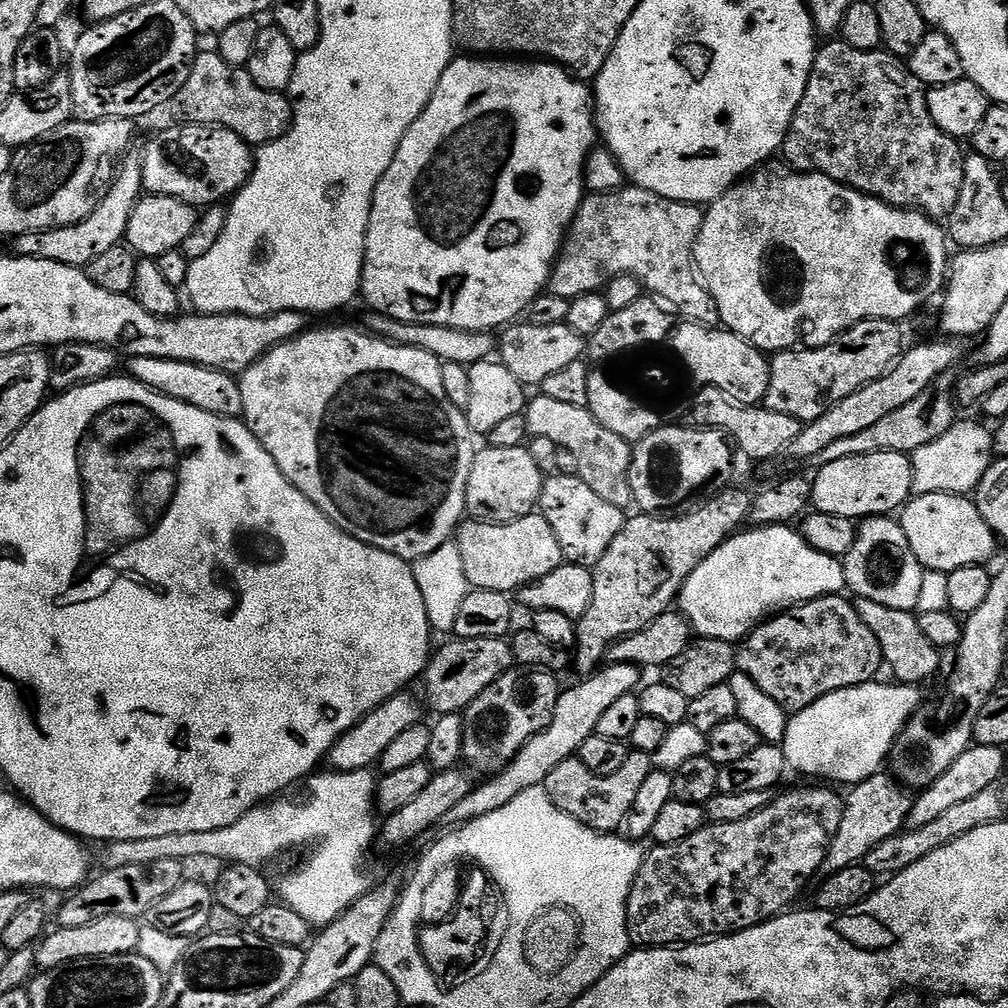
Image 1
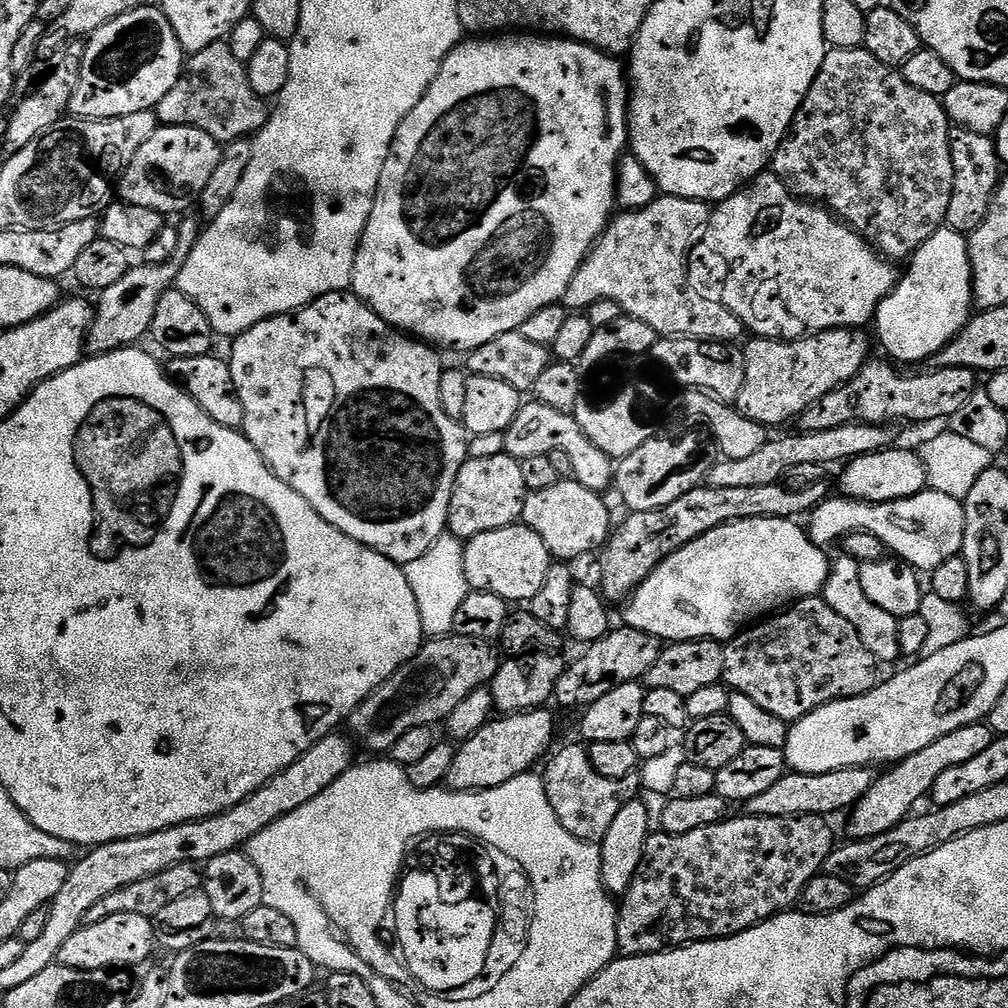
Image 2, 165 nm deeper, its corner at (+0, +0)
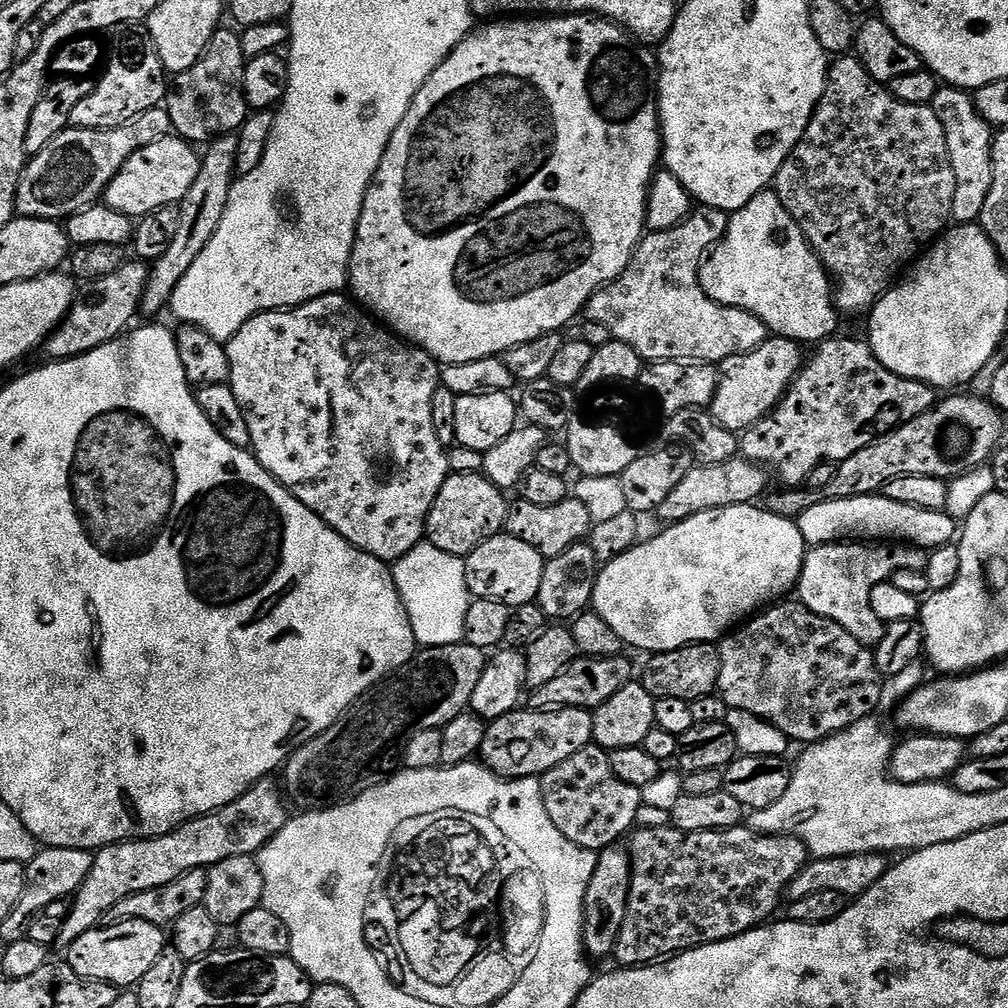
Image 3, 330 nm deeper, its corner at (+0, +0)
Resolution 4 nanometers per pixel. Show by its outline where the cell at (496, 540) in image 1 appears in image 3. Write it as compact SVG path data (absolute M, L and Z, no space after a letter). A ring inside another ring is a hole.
M507 534L486 538L486 542L477 546L469 556L463 557L466 586L477 600L502 602L511 609L526 606L533 603L538 594L545 559L545 556L538 554L538 550L534 550L534 546L522 542L522 538Z

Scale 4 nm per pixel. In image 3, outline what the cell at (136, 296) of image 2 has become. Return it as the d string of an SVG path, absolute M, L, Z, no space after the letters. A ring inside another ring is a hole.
M235 135L219 136L218 139L211 141L205 148L208 149L203 149L198 178L194 178L194 186L190 186L190 190L186 190L186 194L180 199L178 205L180 209L178 214L178 234L175 236L174 242L170 242L166 254L162 254L162 258L151 261L142 305L143 315L148 315L148 318L159 317L156 315L163 308L165 311L171 305L174 290L178 286L178 282L182 282L182 274L186 274L186 270L190 270L190 266L194 266L194 258L198 258L198 254L202 254L202 250L206 250L206 242L210 242L210 238L214 238L214 230L218 230L218 222L222 222L222 214L226 214L226 202L230 198L232 181L237 179L238 176L236 171L238 142Z

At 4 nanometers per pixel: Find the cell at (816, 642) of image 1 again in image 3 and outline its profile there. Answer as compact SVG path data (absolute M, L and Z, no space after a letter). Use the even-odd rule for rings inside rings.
M776 602L771 606L765 607L759 614L753 615L747 622L741 623L739 627L728 633L719 641L720 650L720 669L718 670L718 695L725 701L729 708L734 710L746 710L746 714L754 714L782 730L782 734L788 736L789 741L796 742L801 740L801 745L811 746L819 744L821 740L828 739L838 732L847 732L855 724L867 721L868 716L875 708L881 707L880 690L882 687L882 677L876 671L876 658L873 649L868 648L854 634L846 634L838 622L834 622L825 616L814 614L802 603L793 602L793 604L784 604L788 602Z

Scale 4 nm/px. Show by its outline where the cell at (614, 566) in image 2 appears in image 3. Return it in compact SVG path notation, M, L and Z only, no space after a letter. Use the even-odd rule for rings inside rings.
M960 394L949 395L952 396L949 400L941 399L930 410L926 410L926 414L918 414L918 418L906 422L901 428L887 432L885 436L879 436L872 444L862 446L862 450L850 454L850 458L839 461L834 478L822 491L819 488L804 486L784 486L779 489L781 492L769 491L766 496L768 511L787 520L796 520L803 512L810 510L810 506L814 506L824 499L841 500L842 498L870 496L879 493L884 485L890 483L894 478L929 476L930 478L950 481L955 476L961 476L970 470L987 465L992 459L992 453L1001 447L1000 435L1004 432L1005 417L1000 409L995 408L992 401L987 398L979 400L976 396L956 395Z

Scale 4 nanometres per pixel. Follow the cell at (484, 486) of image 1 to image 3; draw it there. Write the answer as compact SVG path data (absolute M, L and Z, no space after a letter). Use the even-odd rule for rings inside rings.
M479 472L474 474L451 473L444 480L434 506L424 523L424 534L427 543L446 550L446 554L458 557L469 556L477 546L505 531L508 522L509 501L504 500L505 493L494 482L490 482Z

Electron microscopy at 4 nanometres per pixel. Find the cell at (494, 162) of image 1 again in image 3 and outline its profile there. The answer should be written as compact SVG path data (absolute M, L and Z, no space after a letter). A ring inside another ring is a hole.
M548 14L543 18L504 18L499 22L488 22L485 28L477 27L468 33L468 37L451 52L444 61L430 74L430 78L418 90L406 118L402 118L398 130L390 138L386 146L386 154L382 154L382 162L372 179L372 185L364 196L364 205L360 221L356 227L356 237L352 247L352 267L350 269L350 292L357 305L374 313L377 321L383 322L401 340L416 345L423 352L429 352L441 365L457 364L458 362L474 362L478 358L487 356L500 356L510 346L518 346L538 338L547 332L560 332L588 307L588 299L596 293L596 289L618 279L623 274L634 250L640 245L645 235L644 227L645 202L648 200L648 186L652 175L658 170L662 160L662 141L660 138L660 113L656 107L656 93L653 85L648 84L647 68L654 64L652 56L645 45L637 42L624 31L621 25L603 19L595 14Z

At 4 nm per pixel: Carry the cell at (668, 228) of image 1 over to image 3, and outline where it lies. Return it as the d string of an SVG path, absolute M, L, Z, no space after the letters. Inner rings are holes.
M696 206L688 213L686 219L673 228L662 230L661 232L648 232L647 235L641 239L640 245L634 250L634 254L630 258L630 262L626 266L623 274L621 274L618 279L605 284L604 287L596 289L596 293L588 299L588 307L586 309L587 319L600 322L606 326L611 339L626 342L626 346L632 346L640 356L641 361L644 362L655 362L657 360L694 360L718 366L726 358L737 356L738 354L746 354L750 350L762 346L762 342L769 339L770 333L767 326L765 326L757 316L741 308L728 308L725 304L719 304L718 301L709 298L703 286L700 285L700 265L704 263L706 253L709 249L724 239L724 235L728 229L728 217L729 213L718 210L717 208Z

